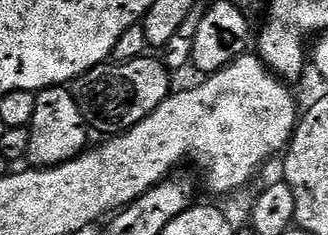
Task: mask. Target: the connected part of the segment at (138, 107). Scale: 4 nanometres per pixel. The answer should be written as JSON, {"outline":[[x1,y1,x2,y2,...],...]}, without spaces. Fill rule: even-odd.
{"outline":[[159,58,101,63,74,81,76,104,93,132,101,131,104,137,115,137,150,117,150,113,168,99,173,90,171,78,173,76]]}

